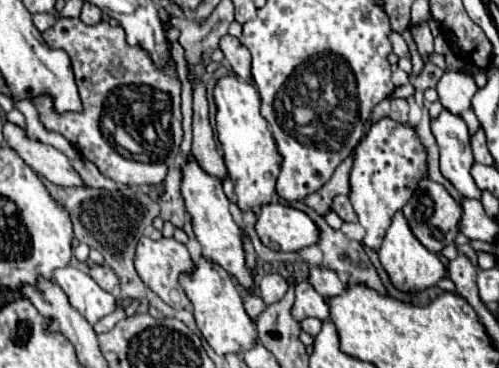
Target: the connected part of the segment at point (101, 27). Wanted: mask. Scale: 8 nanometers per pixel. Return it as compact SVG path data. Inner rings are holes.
M57 18L57 22L45 30L43 40L51 48L61 48L69 54L71 66L75 72L75 82L79 88L83 112L63 112L59 114L53 108L53 100L48 95L33 96L31 102L39 112L39 120L47 130L59 132L65 136L77 152L93 162L105 178L111 178L117 184L141 186L141 184L161 184L169 166L175 164L179 156L179 146L183 140L181 128L181 80L177 76L177 64L169 58L169 70L161 70L149 60L149 54L143 48L129 46L125 42L125 30L121 26L111 26L99 22L93 26L83 24L79 18ZM133 114L143 122L143 132L135 132L125 124L125 116Z

